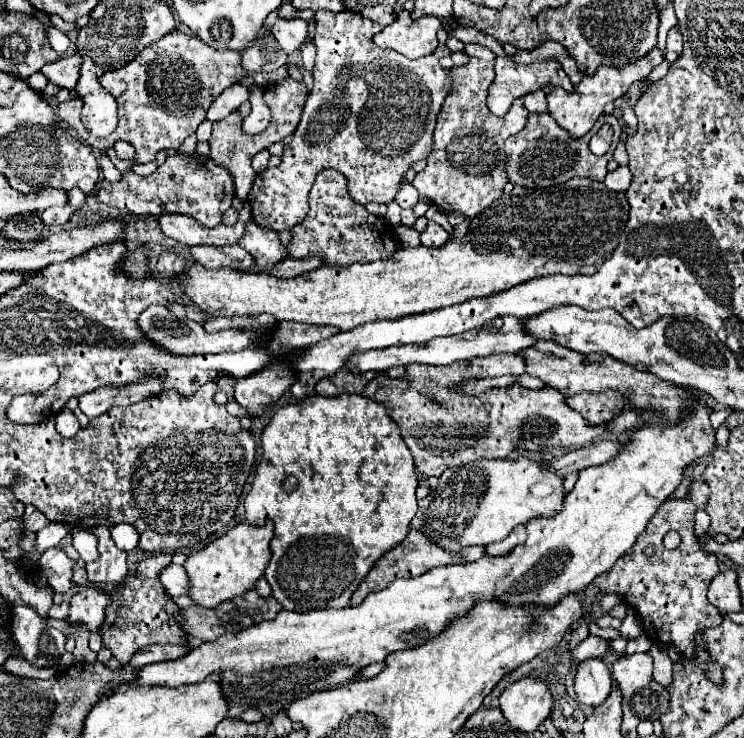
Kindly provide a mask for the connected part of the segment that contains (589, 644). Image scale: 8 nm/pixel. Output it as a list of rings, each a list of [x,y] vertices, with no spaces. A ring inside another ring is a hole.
[[[590,635],[586,641],[582,641],[576,649],[572,649],[572,661],[576,665],[580,665],[582,661],[588,661],[588,659],[596,659],[596,657],[604,657],[608,653],[608,641],[602,641],[600,637],[594,637]]]

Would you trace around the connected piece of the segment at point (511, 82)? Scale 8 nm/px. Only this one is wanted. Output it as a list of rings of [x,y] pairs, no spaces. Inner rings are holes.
[[[496,57],[496,67],[494,69],[496,69],[496,79],[494,79],[494,83],[492,83],[490,91],[488,91],[488,109],[498,117],[508,113],[514,99],[520,99],[520,97],[524,97],[528,93],[534,93],[534,91],[542,89],[544,85],[562,87],[568,93],[574,91],[572,81],[568,79],[568,75],[562,69],[558,69],[556,61],[536,61],[536,63],[530,63],[530,65],[516,65],[506,57]]]

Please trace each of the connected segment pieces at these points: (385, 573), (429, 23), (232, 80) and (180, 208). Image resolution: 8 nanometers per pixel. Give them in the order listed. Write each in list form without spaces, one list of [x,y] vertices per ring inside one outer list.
[[[410,529],[408,537],[396,545],[394,549],[390,549],[388,553],[384,553],[376,563],[374,567],[370,569],[370,573],[362,579],[362,585],[354,591],[352,599],[350,599],[350,605],[360,605],[360,601],[372,593],[372,591],[382,591],[386,589],[394,579],[400,579],[400,577],[418,577],[430,569],[436,569],[436,567],[442,567],[442,565],[452,565],[452,563],[472,563],[472,561],[478,561],[480,557],[484,557],[484,547],[478,547],[478,545],[470,545],[458,553],[450,553],[446,549],[442,549],[440,545],[434,545],[434,541],[430,541],[424,533],[418,533],[416,529]]]
[[[400,11],[392,25],[384,27],[376,37],[374,43],[386,49],[394,49],[408,59],[418,59],[432,55],[438,47],[436,33],[440,29],[438,17],[420,17],[410,19],[408,11]]]
[[[174,31],[174,33],[168,33],[166,37],[162,37],[160,41],[154,41],[154,45],[148,45],[146,49],[142,49],[142,53],[138,53],[138,57],[134,57],[134,61],[126,63],[124,67],[120,67],[116,71],[108,71],[100,77],[102,87],[108,89],[114,95],[114,99],[118,101],[118,127],[112,135],[92,137],[88,133],[88,129],[84,129],[81,121],[82,101],[80,99],[60,103],[58,115],[60,115],[60,121],[64,121],[70,129],[76,131],[76,135],[82,143],[88,143],[90,147],[106,151],[116,141],[128,141],[136,149],[134,163],[148,163],[148,161],[156,159],[158,151],[178,149],[180,143],[188,135],[196,133],[198,125],[206,119],[206,111],[210,109],[214,99],[224,89],[240,83],[244,77],[246,77],[246,71],[240,65],[238,51],[216,51],[216,49],[208,47],[204,41],[200,41],[196,35],[184,35],[182,31]]]
[[[170,155],[156,173],[148,177],[140,177],[136,173],[124,173],[122,181],[108,183],[104,181],[98,189],[98,199],[108,207],[116,207],[122,211],[130,211],[134,215],[154,215],[160,217],[162,213],[184,213],[194,217],[206,227],[216,227],[222,223],[224,211],[232,205],[234,197],[234,183],[232,175],[218,167],[210,157],[202,155]]]

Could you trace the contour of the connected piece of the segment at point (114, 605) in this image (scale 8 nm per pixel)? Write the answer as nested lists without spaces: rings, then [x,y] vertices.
[[[158,553],[158,555],[150,555],[144,557],[138,563],[138,571],[136,575],[128,577],[120,590],[108,593],[112,603],[106,607],[106,617],[104,623],[100,627],[100,635],[102,635],[102,647],[112,651],[112,657],[120,663],[126,665],[126,661],[130,661],[130,657],[140,651],[146,645],[152,643],[172,643],[172,645],[182,645],[188,647],[188,633],[182,631],[180,623],[180,607],[170,599],[170,595],[162,589],[158,577],[162,573],[162,569],[166,569],[166,565],[172,563],[172,555],[170,553]]]

